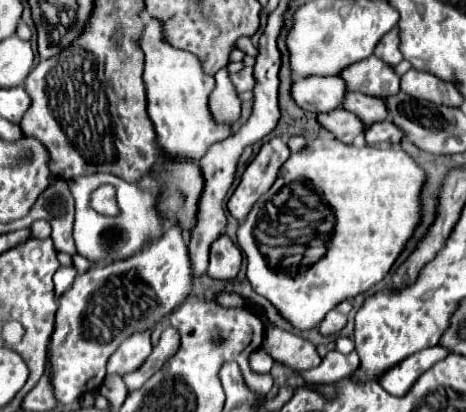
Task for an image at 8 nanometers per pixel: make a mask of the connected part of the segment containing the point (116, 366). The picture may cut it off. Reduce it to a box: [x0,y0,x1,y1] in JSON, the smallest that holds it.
[107,331,151,375]

